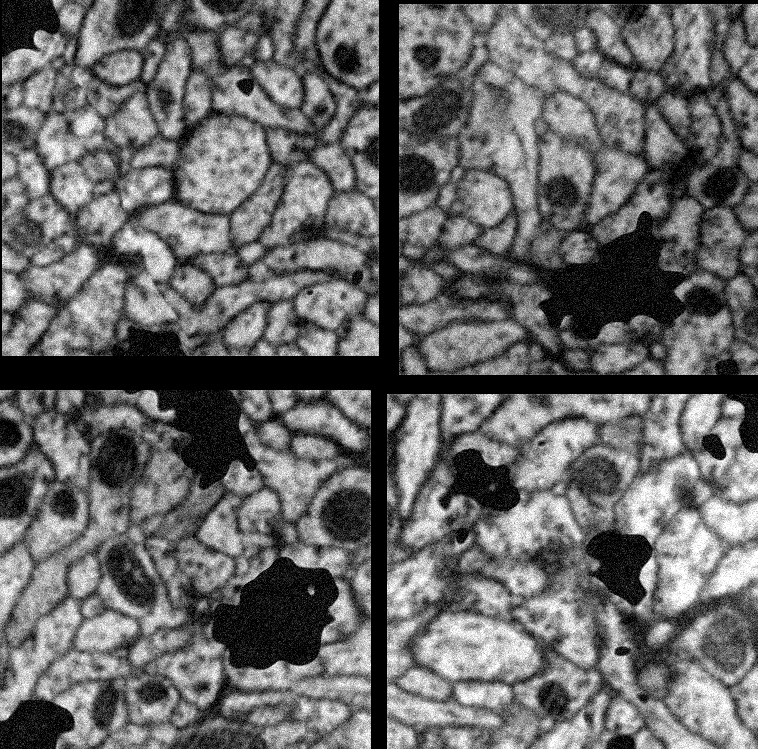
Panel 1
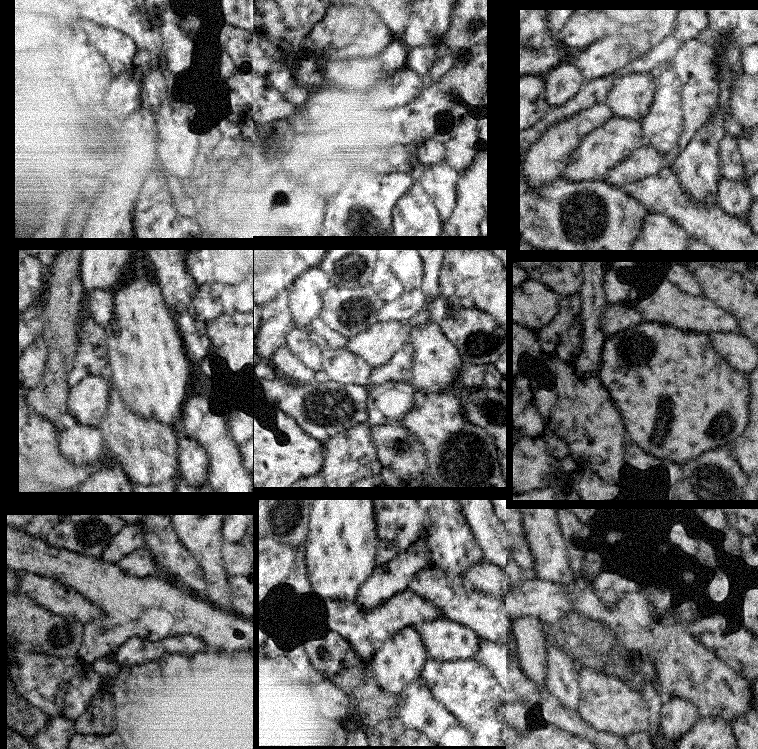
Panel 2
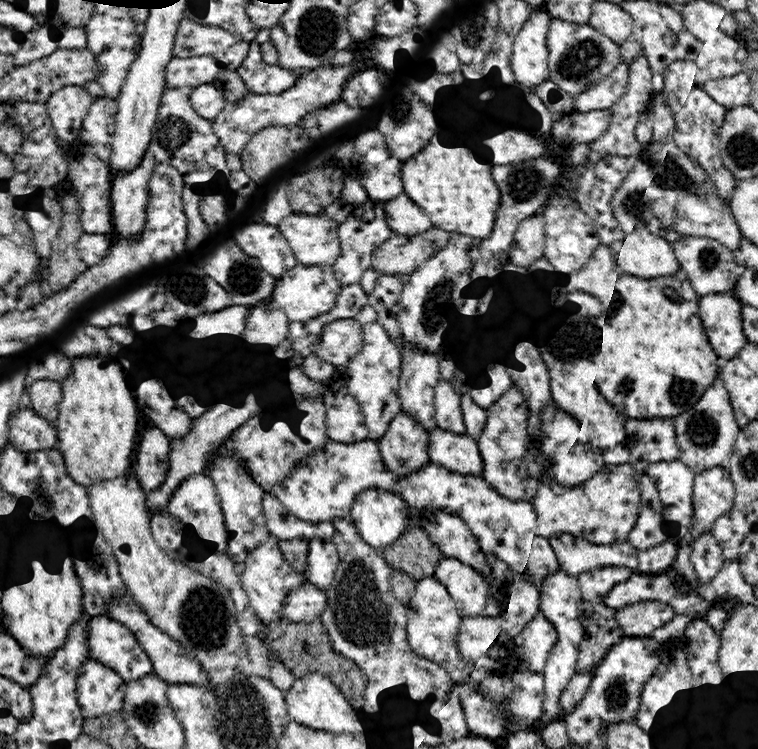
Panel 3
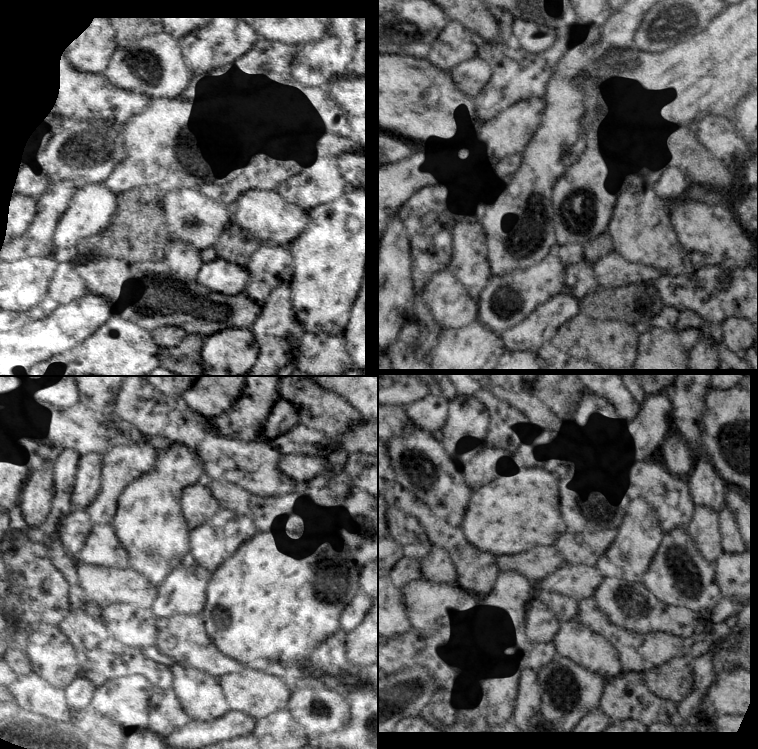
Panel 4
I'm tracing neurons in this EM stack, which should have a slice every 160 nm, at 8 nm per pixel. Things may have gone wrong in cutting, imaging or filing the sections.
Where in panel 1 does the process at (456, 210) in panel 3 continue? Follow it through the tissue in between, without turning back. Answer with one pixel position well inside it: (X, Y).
(226, 157)

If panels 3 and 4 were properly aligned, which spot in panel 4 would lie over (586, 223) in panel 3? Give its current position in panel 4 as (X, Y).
(420, 628)

